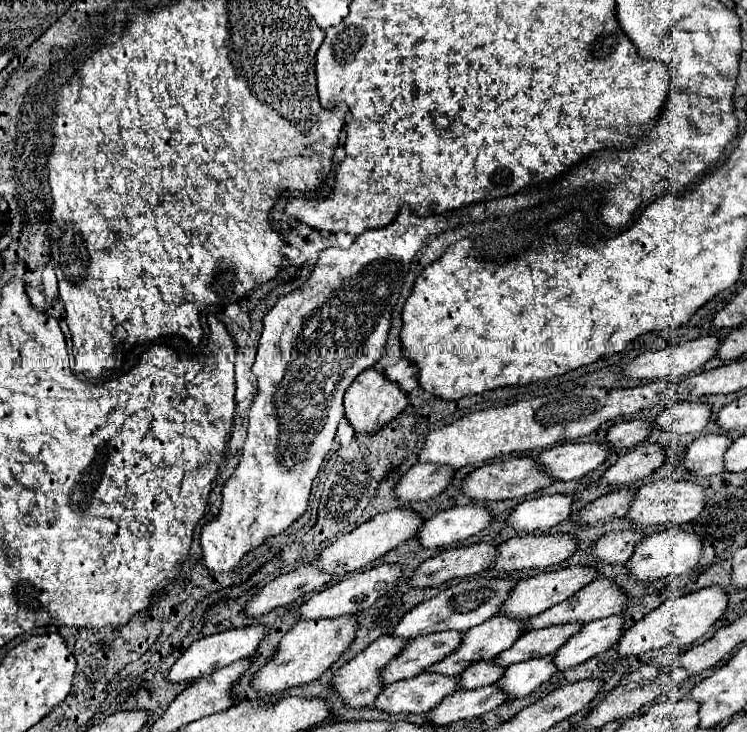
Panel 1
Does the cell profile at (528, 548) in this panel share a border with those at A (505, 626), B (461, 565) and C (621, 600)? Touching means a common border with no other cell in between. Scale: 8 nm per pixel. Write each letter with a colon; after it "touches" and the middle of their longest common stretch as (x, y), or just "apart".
A: apart
B: touches (496, 558)
C: apart

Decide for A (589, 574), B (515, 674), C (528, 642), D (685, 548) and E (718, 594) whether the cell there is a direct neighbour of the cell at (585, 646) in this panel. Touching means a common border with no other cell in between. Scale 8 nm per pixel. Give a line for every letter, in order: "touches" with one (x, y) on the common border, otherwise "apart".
A: apart
B: touches (555, 663)
C: touches (569, 639)
D: apart
E: touches (619, 639)

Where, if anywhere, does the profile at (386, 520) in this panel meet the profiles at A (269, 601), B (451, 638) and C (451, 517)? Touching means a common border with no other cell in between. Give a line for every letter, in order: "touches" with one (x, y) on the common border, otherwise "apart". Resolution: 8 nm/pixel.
A: touches (324, 570)
B: apart
C: touches (419, 529)

